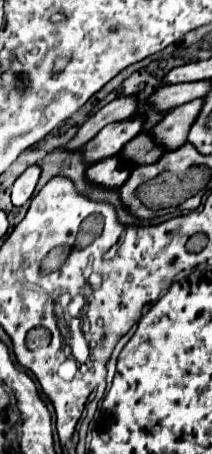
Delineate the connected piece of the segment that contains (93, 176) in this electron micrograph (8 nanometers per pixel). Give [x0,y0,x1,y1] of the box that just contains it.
[87,155,131,189]

